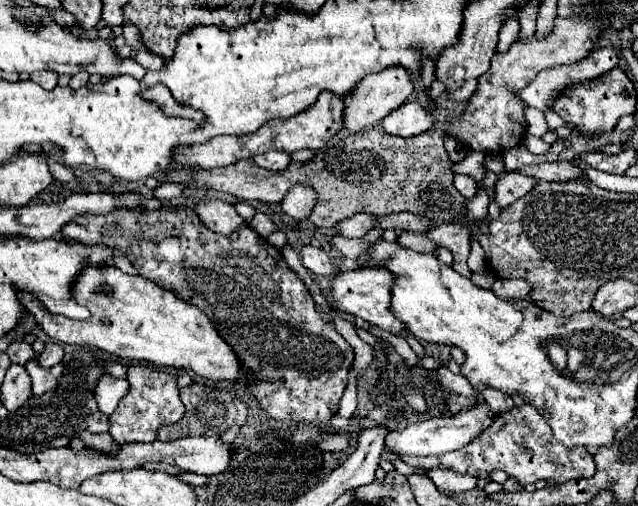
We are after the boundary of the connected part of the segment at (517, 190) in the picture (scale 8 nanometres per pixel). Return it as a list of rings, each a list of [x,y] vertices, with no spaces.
[[[508,172],[496,182],[494,202],[498,204],[498,208],[506,208],[524,194],[528,194],[534,188],[534,184],[536,180],[530,176],[524,176],[520,172]]]

